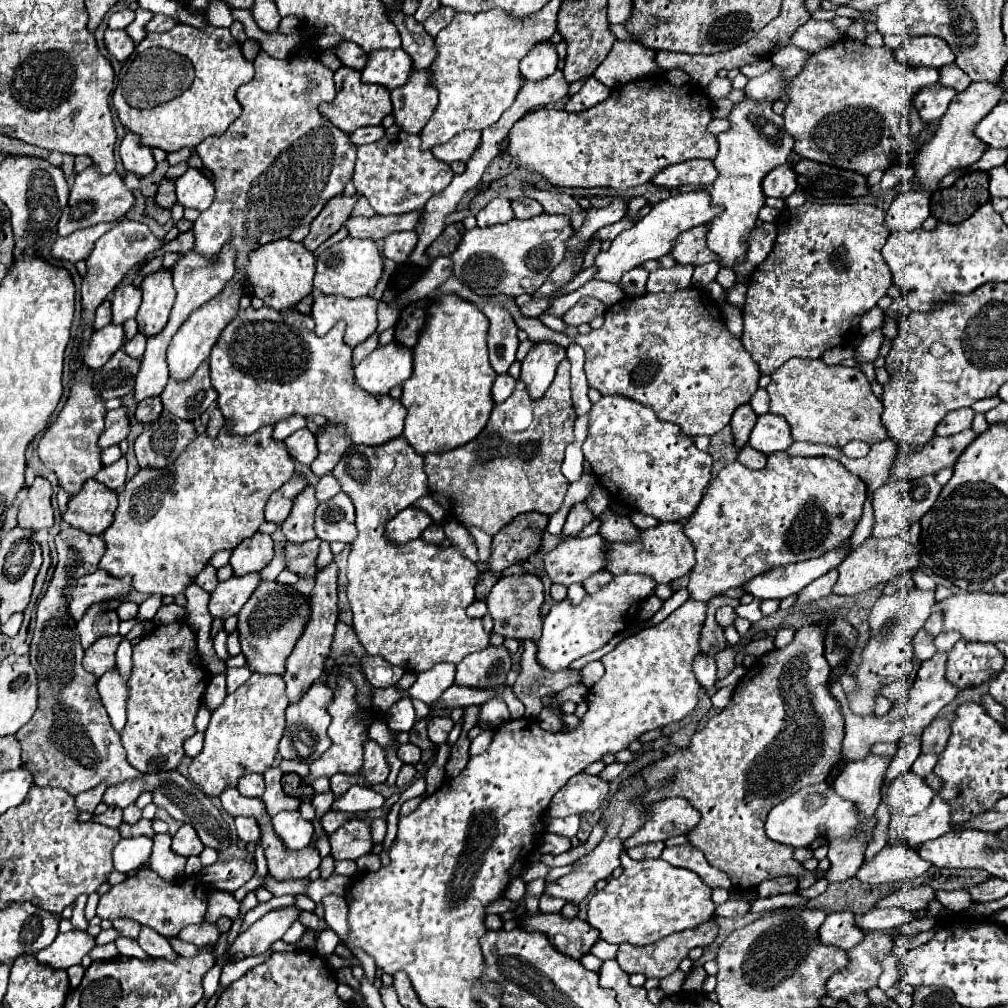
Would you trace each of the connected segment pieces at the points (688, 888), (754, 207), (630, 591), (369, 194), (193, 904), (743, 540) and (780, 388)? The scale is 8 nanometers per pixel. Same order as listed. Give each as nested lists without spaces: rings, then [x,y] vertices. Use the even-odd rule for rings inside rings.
[[[622,853],[620,861],[622,875],[608,881],[606,889],[598,891],[588,905],[588,923],[600,931],[600,939],[644,947],[716,917],[712,889],[694,871],[672,867],[664,859],[634,861],[626,853]]]
[[[746,97],[742,103],[734,105],[732,109],[732,115],[728,117],[732,127],[730,131],[726,133],[720,133],[718,135],[718,143],[720,143],[720,149],[718,149],[718,155],[714,159],[714,165],[718,169],[718,179],[712,183],[712,205],[720,205],[724,211],[720,217],[716,217],[712,223],[710,223],[710,233],[708,233],[708,247],[720,255],[720,263],[726,265],[726,267],[732,267],[736,261],[742,261],[744,259],[744,253],[746,253],[746,241],[748,241],[748,235],[750,231],[754,229],[756,225],[756,219],[758,219],[758,211],[760,207],[764,205],[766,201],[766,195],[762,191],[762,179],[772,171],[776,169],[778,165],[784,165],[792,153],[792,147],[794,147],[794,137],[788,135],[786,127],[784,127],[784,117],[782,115],[776,115],[772,111],[772,103],[756,103],[752,101],[750,97]]]
[[[620,573],[612,577],[612,583],[604,585],[598,593],[586,595],[582,603],[574,605],[568,599],[556,601],[544,619],[542,639],[538,643],[538,663],[548,671],[560,671],[568,667],[574,659],[588,655],[604,647],[614,635],[626,631],[634,621],[642,601],[654,595],[658,583],[640,573]]]
[[[398,135],[396,139],[390,139],[390,137],[384,137],[372,145],[360,145],[358,147],[358,159],[356,159],[356,173],[354,173],[354,185],[358,189],[360,195],[364,195],[370,203],[370,207],[378,213],[378,215],[402,215],[402,213],[410,213],[410,211],[416,211],[416,209],[422,209],[424,203],[440,193],[442,189],[448,187],[448,183],[452,181],[454,173],[450,169],[448,163],[436,159],[432,155],[432,151],[420,151],[418,149],[418,137],[414,135],[414,147],[410,145],[412,143],[412,137],[408,141],[408,135]]]
[[[144,867],[138,875],[114,885],[106,895],[100,897],[98,917],[114,921],[116,917],[132,917],[142,925],[156,929],[164,937],[178,935],[178,931],[192,923],[202,923],[206,915],[206,887],[198,877],[182,881],[162,881],[150,867]]]
[[[772,453],[768,457],[768,463],[764,469],[760,471],[752,471],[744,465],[740,465],[738,461],[724,467],[710,483],[710,487],[706,489],[704,493],[704,499],[700,501],[698,509],[692,513],[692,517],[686,521],[684,525],[684,533],[686,537],[692,541],[694,549],[696,549],[696,565],[692,567],[690,571],[690,581],[688,581],[688,593],[690,593],[690,599],[692,601],[708,601],[724,591],[728,591],[730,587],[740,587],[744,583],[748,583],[750,579],[754,579],[756,575],[764,573],[764,571],[770,571],[774,567],[782,567],[782,565],[788,565],[788,563],[796,563],[796,561],[804,561],[804,559],[812,559],[816,555],[822,555],[824,551],[830,551],[832,547],[838,547],[838,545],[844,545],[854,527],[858,525],[860,517],[862,517],[862,505],[864,505],[864,499],[866,499],[866,485],[860,477],[852,475],[840,461],[836,459],[830,459],[830,457],[790,457],[788,453]]]
[[[794,357],[772,373],[772,381],[766,389],[770,393],[770,411],[776,411],[788,421],[794,441],[842,447],[854,439],[874,445],[888,437],[880,423],[882,403],[872,393],[866,375],[856,367],[830,367],[822,359]]]

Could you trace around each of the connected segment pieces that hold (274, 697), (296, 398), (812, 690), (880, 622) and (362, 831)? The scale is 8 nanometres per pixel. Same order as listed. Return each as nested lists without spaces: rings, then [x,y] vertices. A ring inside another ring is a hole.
[[[252,673],[252,677],[234,693],[230,693],[212,713],[210,725],[206,729],[204,749],[194,757],[188,769],[193,783],[205,794],[214,797],[222,795],[226,787],[238,787],[238,781],[244,775],[264,773],[270,769],[286,729],[286,707],[288,699],[284,677]]]
[[[270,307],[238,311],[232,323],[226,325],[220,339],[216,341],[212,355],[210,355],[210,377],[212,387],[218,391],[218,407],[222,409],[226,421],[232,423],[230,433],[236,435],[252,435],[262,425],[274,425],[290,415],[324,415],[328,423],[342,425],[346,429],[346,435],[350,435],[350,441],[356,445],[382,445],[384,441],[390,441],[394,437],[402,435],[404,419],[406,419],[406,407],[400,403],[400,399],[394,399],[390,395],[370,395],[356,387],[354,379],[354,365],[352,365],[352,353],[354,349],[344,343],[344,323],[336,323],[324,337],[316,337],[312,331],[310,317],[300,317],[298,329],[286,319],[284,323],[278,323],[274,315],[300,315],[296,311],[274,311]]]
[[[826,621],[806,625],[806,627],[802,627],[802,629],[796,631],[796,635],[794,635],[794,639],[792,639],[790,645],[786,645],[786,647],[782,647],[782,649],[772,649],[770,653],[762,655],[760,661],[756,659],[754,665],[752,665],[752,667],[748,669],[748,673],[744,675],[744,683],[742,683],[742,679],[740,679],[740,683],[736,685],[734,697],[732,697],[730,705],[728,705],[720,715],[712,717],[712,719],[708,721],[708,725],[706,725],[700,733],[694,735],[690,747],[684,749],[684,753],[668,755],[668,757],[660,759],[658,763],[648,765],[648,767],[642,771],[642,775],[644,775],[646,783],[648,783],[648,793],[644,795],[646,801],[656,801],[656,799],[666,799],[666,797],[684,797],[684,799],[690,799],[690,803],[702,813],[700,827],[696,827],[696,831],[692,831],[692,833],[688,835],[688,839],[690,839],[690,843],[692,843],[694,847],[698,847],[698,849],[706,855],[706,859],[708,859],[710,865],[722,869],[722,871],[730,877],[730,881],[732,881],[732,885],[734,885],[736,889],[752,889],[752,887],[756,887],[760,881],[774,879],[774,877],[782,877],[782,875],[796,875],[796,877],[800,879],[800,883],[798,883],[800,889],[808,889],[808,887],[812,887],[812,885],[816,883],[814,875],[812,875],[810,871],[806,871],[806,869],[802,867],[802,863],[798,863],[798,861],[792,857],[792,847],[774,843],[772,839],[766,837],[766,833],[764,833],[764,819],[766,819],[768,811],[770,811],[774,805],[778,805],[778,803],[784,801],[786,797],[794,795],[794,793],[800,791],[802,787],[808,787],[808,785],[814,785],[814,783],[822,783],[822,781],[828,777],[828,773],[832,771],[832,767],[840,761],[840,747],[842,747],[842,739],[844,739],[844,717],[842,717],[842,709],[840,709],[838,699],[832,697],[832,693],[830,693],[830,689],[828,689],[830,667],[828,667],[828,663],[824,661],[824,639],[826,639],[826,631],[828,631],[828,623],[826,623]],[[668,775],[674,775],[674,781],[672,781],[670,785],[662,787],[660,781],[662,781],[664,777],[668,777]]]
[[[908,589],[908,591],[898,591],[894,595],[882,595],[874,603],[874,609],[868,617],[872,639],[868,641],[862,653],[862,665],[854,677],[860,685],[860,691],[848,695],[852,711],[872,713],[876,691],[888,683],[902,681],[910,675],[912,659],[914,659],[912,637],[916,635],[918,629],[922,629],[924,621],[932,613],[932,605],[934,605],[934,591],[926,591],[926,589]]]
[[[370,821],[344,823],[336,833],[330,835],[332,857],[334,859],[358,859],[372,851]]]

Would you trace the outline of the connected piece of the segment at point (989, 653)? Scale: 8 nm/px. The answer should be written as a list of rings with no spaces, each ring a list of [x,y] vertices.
[[[960,639],[948,653],[946,679],[960,691],[980,687],[1002,671],[1004,659],[992,643],[968,643]]]

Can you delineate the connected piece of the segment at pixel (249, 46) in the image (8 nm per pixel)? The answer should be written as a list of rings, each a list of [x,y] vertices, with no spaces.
[[[246,39],[246,41],[242,43],[242,55],[248,57],[250,61],[254,61],[258,53],[260,53],[260,43],[258,43],[258,41],[254,41],[254,39]]]

